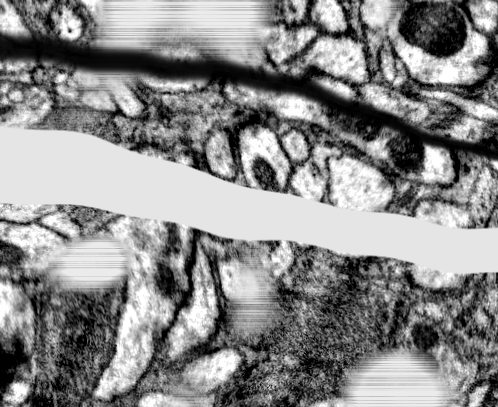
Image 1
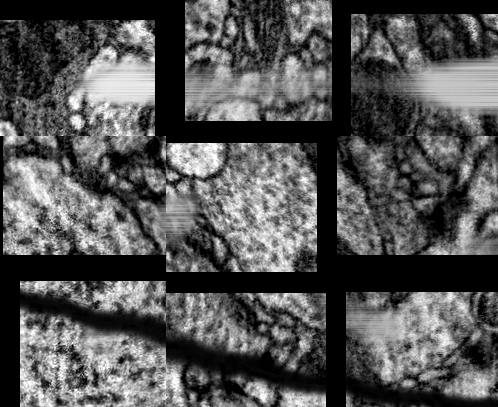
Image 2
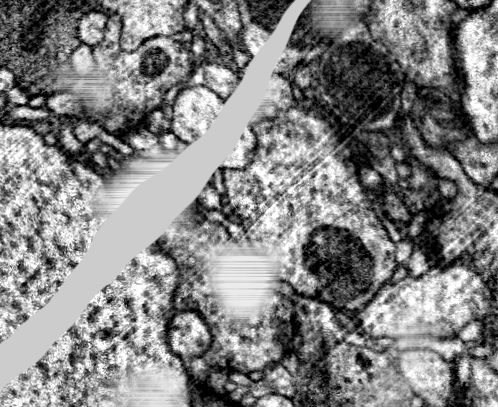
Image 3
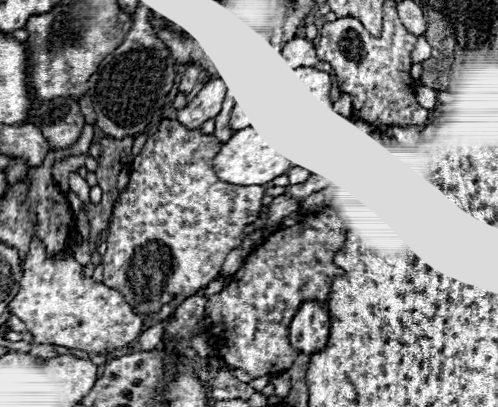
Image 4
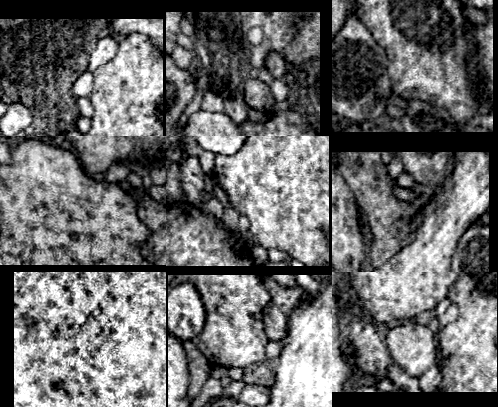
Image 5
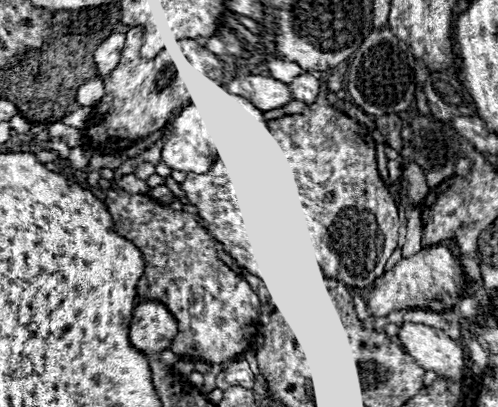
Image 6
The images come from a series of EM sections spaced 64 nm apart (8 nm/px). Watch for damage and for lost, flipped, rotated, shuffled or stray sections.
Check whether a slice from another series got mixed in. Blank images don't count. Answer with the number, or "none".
1

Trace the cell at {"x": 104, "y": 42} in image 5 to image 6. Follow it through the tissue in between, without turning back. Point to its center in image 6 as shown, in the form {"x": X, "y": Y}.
{"x": 109, "y": 51}

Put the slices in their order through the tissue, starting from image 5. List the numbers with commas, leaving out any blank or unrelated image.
5, 2, 4, 3, 6

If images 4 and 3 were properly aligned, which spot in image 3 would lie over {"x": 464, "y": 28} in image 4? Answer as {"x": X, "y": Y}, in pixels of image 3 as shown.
{"x": 37, "y": 32}

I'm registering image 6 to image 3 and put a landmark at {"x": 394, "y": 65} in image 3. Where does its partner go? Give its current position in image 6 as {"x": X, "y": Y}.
{"x": 410, "y": 57}

